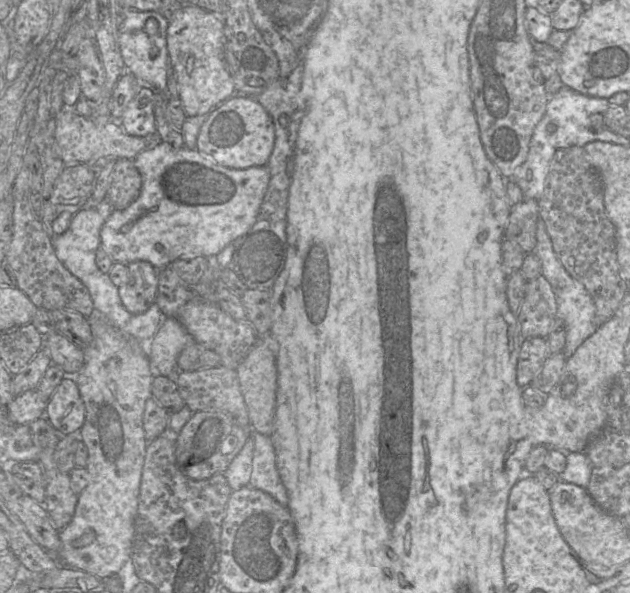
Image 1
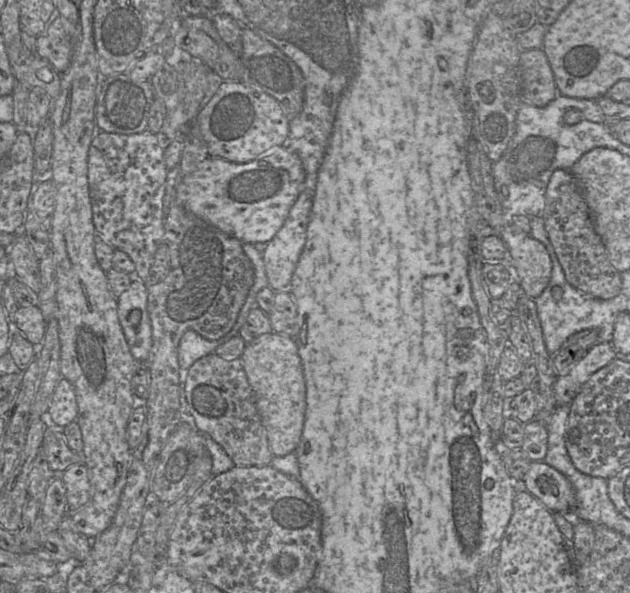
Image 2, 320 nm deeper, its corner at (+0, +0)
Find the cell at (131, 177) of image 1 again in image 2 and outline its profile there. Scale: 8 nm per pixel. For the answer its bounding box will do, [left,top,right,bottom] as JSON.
[88,130,168,281]

